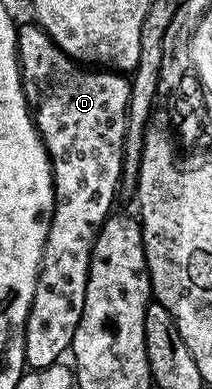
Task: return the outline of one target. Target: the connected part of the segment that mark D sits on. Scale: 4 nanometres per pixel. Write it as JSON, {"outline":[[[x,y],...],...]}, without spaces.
{"outline":[[[36,22],[21,23],[17,29],[17,66],[21,69],[21,88],[25,94],[25,100],[29,103],[29,109],[33,117],[33,123],[41,135],[41,142],[45,145],[45,152],[49,155],[49,166],[53,169],[53,216],[49,222],[49,232],[45,248],[41,254],[41,272],[37,274],[37,284],[33,300],[27,313],[25,322],[25,361],[30,368],[46,367],[52,363],[58,362],[61,355],[70,350],[75,337],[75,329],[83,317],[83,305],[87,297],[87,281],[89,280],[89,262],[93,256],[93,246],[97,240],[97,234],[101,231],[105,220],[109,218],[114,210],[113,198],[121,187],[121,166],[123,165],[123,145],[125,144],[125,118],[129,108],[129,84],[130,80],[124,74],[118,73],[112,69],[86,69],[78,64],[76,59],[72,59],[55,41],[51,41],[49,34],[42,27],[37,26]]]}

